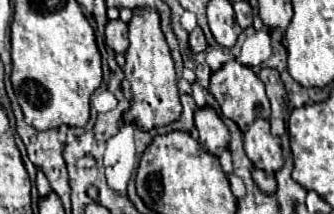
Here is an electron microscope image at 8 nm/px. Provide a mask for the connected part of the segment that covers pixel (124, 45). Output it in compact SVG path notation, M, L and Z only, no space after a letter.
M108 21L106 25L106 45L114 49L114 53L126 53L128 49L128 25L118 21Z

